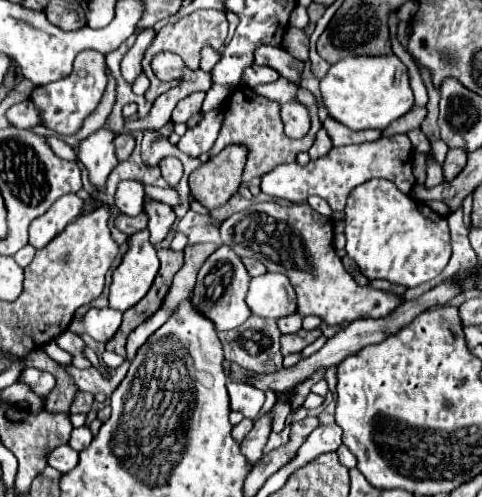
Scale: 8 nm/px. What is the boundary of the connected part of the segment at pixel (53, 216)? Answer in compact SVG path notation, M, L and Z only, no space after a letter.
M66 194L66 196L58 198L58 202L54 206L50 206L48 212L44 212L36 220L32 220L30 244L34 248L44 248L48 242L52 242L54 236L58 236L68 226L68 222L72 222L80 214L82 204L84 204L84 200L78 198L76 194Z

